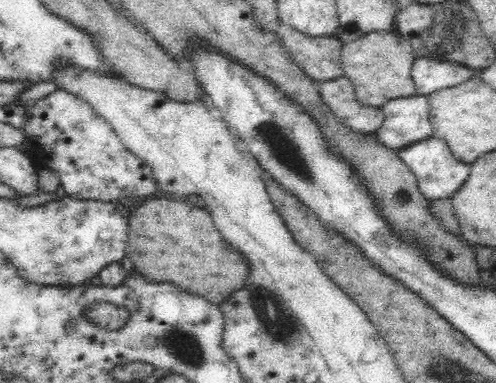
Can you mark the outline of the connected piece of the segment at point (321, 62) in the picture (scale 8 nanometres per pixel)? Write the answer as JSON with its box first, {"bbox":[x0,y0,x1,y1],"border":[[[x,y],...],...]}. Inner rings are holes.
{"bbox":[276,26,343,82],"border":[[[291,26],[276,28],[281,42],[293,61],[312,79],[318,82],[343,75],[341,50],[343,42],[336,36],[311,37]]]}

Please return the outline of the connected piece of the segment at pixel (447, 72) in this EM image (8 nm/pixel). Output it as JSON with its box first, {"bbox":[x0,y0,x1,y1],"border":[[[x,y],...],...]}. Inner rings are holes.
{"bbox":[411,57,478,96],"border":[[[416,57],[411,68],[415,92],[420,96],[458,86],[478,74],[478,70],[466,68],[463,64],[432,60],[428,57]]]}

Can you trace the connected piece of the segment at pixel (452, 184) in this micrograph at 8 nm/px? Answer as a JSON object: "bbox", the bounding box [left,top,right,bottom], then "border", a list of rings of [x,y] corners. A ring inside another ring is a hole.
{"bbox":[396,136,471,201],"border":[[[432,136],[396,150],[398,158],[416,175],[419,191],[430,201],[451,198],[470,174],[471,163],[456,160],[446,144],[445,140]]]}

